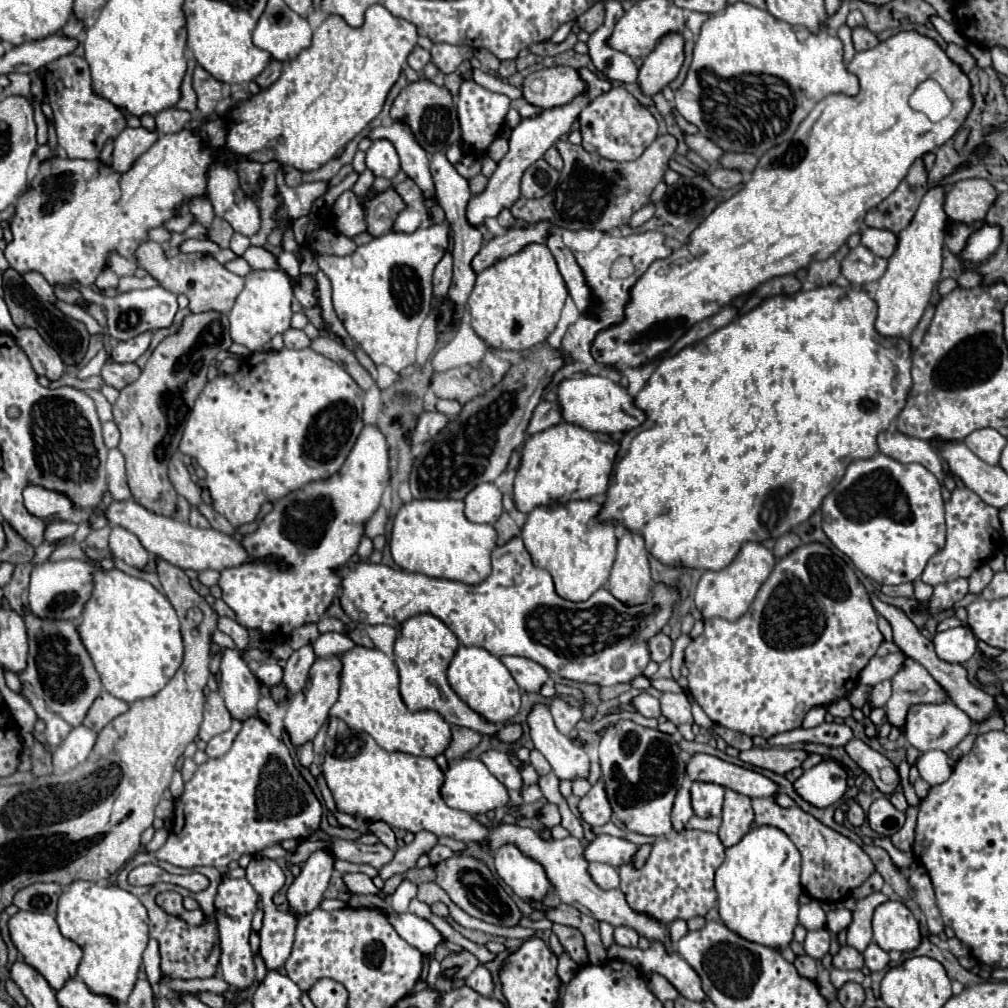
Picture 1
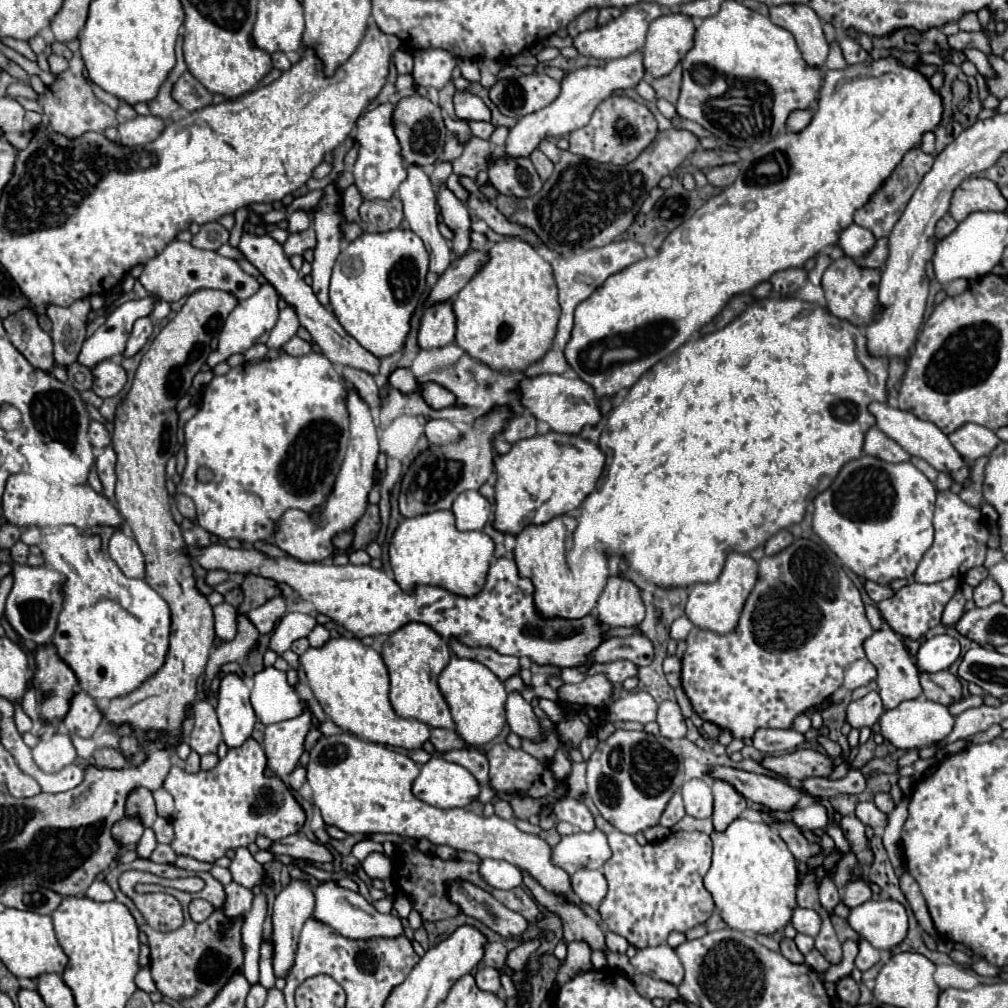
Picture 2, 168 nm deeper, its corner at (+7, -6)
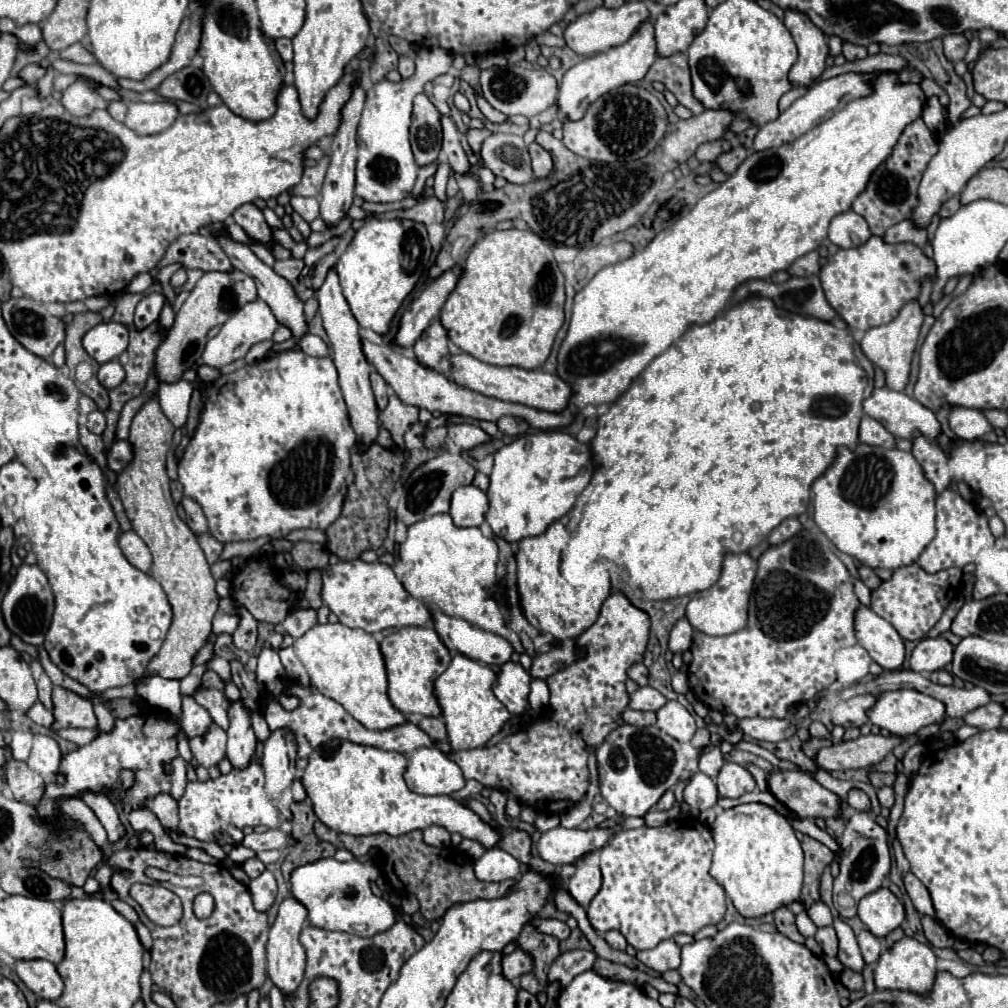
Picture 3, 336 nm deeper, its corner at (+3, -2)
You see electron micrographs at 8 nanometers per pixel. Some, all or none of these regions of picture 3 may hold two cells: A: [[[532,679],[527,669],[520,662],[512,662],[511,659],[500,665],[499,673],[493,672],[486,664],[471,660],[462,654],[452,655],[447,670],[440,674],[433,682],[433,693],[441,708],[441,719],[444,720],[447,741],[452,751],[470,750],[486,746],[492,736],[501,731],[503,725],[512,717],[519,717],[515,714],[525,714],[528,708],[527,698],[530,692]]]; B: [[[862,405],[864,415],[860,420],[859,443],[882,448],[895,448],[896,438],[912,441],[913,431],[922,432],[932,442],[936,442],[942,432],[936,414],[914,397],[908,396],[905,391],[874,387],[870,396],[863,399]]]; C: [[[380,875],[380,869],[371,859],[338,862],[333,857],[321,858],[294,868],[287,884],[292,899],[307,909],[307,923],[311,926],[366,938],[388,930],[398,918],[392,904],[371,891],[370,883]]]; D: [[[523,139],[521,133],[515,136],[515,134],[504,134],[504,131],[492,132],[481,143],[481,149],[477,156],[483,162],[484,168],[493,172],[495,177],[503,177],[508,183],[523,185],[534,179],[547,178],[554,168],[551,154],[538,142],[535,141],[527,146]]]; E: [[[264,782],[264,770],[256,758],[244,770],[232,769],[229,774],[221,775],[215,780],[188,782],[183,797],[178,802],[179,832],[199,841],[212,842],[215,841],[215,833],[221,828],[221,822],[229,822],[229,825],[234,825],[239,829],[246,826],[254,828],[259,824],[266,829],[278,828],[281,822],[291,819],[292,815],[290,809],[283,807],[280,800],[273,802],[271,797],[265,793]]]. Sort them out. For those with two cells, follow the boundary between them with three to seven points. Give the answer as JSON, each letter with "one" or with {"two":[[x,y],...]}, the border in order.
{"A":{"two":[[496,674],[491,691],[503,704],[511,717]]},"B":{"two":[[864,415],[866,414],[876,419],[896,437]]},"C":"one","D":{"two":[[528,146],[530,167],[534,178]]},"E":"one"}

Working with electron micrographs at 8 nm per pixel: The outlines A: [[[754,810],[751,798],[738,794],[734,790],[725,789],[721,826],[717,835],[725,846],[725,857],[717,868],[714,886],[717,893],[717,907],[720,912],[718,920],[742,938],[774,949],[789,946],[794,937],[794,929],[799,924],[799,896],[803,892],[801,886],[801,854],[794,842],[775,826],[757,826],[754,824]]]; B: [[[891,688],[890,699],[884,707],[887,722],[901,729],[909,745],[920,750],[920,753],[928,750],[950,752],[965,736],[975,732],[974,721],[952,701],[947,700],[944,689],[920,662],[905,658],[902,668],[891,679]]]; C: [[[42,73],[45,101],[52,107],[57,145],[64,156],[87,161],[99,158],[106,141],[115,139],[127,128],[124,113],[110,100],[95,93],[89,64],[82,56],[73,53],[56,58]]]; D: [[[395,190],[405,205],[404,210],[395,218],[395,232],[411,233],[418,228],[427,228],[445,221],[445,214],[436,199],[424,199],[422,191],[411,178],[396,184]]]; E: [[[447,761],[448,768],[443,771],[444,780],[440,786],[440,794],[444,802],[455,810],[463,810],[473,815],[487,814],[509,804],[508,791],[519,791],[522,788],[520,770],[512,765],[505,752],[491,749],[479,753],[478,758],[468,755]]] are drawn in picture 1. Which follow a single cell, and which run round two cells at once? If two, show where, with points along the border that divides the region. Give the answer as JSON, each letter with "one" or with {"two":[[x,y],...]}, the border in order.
{"A":{"two":[[753,823],[736,843],[725,848]]},"B":{"two":[[946,700],[940,700],[935,703],[914,703],[905,714],[903,729]]},"C":"one","D":"one","E":{"two":[[478,758],[493,775],[507,791]]}}

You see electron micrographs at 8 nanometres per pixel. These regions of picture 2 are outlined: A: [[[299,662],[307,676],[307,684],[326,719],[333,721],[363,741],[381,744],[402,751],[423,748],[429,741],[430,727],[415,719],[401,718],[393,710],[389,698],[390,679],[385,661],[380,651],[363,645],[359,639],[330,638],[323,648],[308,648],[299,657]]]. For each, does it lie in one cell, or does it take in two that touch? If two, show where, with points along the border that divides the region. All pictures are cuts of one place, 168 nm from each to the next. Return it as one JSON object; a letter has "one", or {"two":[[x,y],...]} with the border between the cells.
{"A":"one"}

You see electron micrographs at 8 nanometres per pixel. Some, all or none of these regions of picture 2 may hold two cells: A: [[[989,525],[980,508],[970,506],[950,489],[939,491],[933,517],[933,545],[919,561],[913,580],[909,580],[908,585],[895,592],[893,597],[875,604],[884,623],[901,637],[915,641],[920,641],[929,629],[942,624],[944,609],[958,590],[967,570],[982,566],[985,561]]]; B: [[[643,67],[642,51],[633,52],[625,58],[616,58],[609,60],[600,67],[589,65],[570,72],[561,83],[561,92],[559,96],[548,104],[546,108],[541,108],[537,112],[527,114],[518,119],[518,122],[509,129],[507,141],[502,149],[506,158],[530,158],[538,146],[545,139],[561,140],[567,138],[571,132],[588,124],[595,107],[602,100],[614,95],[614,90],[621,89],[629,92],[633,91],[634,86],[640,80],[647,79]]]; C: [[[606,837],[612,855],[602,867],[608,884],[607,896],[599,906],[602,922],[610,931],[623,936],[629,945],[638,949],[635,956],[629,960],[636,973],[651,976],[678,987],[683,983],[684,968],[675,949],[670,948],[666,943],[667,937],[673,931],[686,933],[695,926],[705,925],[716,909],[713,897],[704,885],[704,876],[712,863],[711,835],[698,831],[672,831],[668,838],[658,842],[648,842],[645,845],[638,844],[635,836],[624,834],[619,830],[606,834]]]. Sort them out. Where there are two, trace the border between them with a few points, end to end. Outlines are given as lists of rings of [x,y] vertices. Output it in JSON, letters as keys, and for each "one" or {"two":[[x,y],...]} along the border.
{"A":{"two":[[913,580],[918,583],[934,583],[952,576],[960,580]]},"B":"one","C":{"two":[[666,943],[646,945],[638,949]]}}

